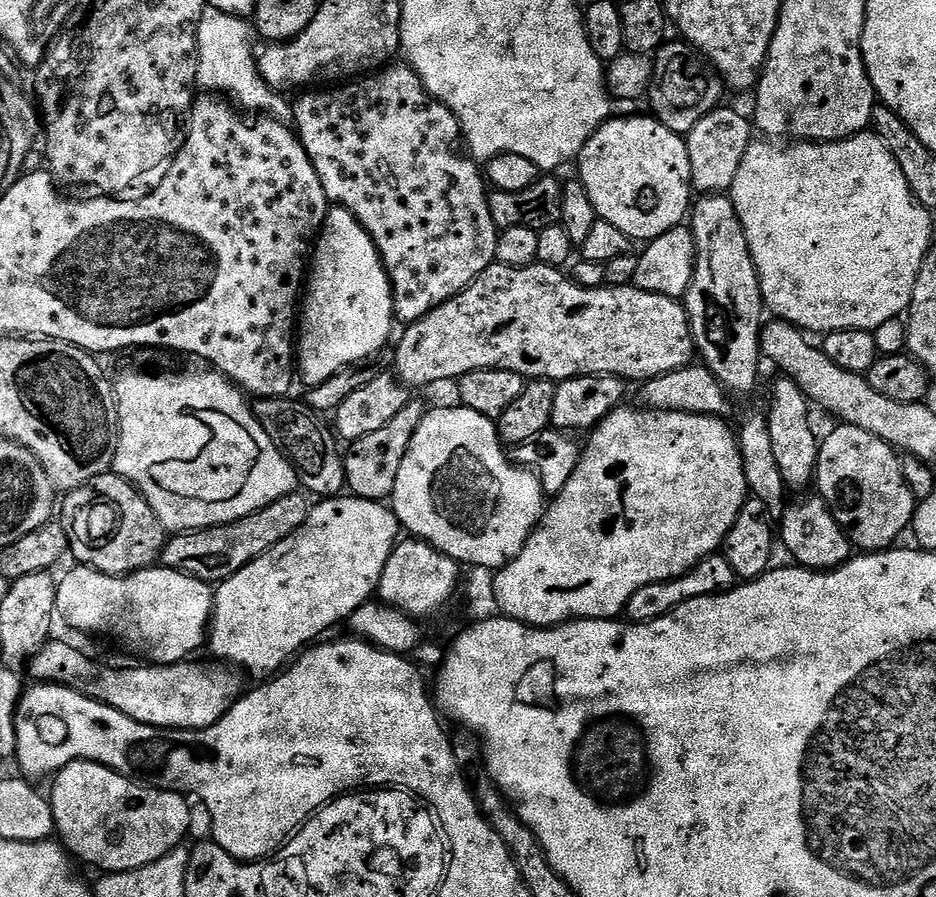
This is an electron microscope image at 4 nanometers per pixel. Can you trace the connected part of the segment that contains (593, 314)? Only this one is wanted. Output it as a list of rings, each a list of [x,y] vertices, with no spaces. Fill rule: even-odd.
[[[493,262],[470,287],[435,308],[430,314],[423,316],[421,320],[415,320],[403,329],[404,333],[396,344],[396,369],[394,369],[396,379],[409,389],[415,390],[415,388],[424,388],[427,384],[440,384],[443,380],[459,381],[460,377],[476,372],[480,368],[501,368],[516,372],[525,378],[553,382],[573,380],[575,376],[618,376],[625,382],[631,382],[631,380],[643,382],[658,378],[662,374],[670,374],[670,370],[686,368],[693,363],[696,343],[692,340],[692,331],[688,326],[688,314],[679,299],[647,292],[635,286],[581,288],[575,279],[568,277],[567,280],[564,274],[561,269],[551,268],[539,262],[529,268],[511,268],[505,264]]]

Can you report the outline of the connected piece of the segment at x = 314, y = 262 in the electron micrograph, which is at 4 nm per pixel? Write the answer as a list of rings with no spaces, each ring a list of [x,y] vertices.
[[[339,206],[329,207],[324,225],[320,227],[320,231],[314,241],[314,251],[310,256],[310,267],[306,272],[306,291],[302,296],[302,307],[298,312],[298,339],[294,344],[294,364],[298,369],[298,376],[304,379],[303,387],[305,389],[317,388],[322,382],[326,382],[331,376],[336,376],[345,368],[351,368],[364,362],[367,356],[372,356],[375,352],[380,352],[384,348],[384,343],[388,340],[388,335],[392,332],[392,324],[394,325],[394,313],[392,310],[392,284],[388,281],[388,275],[384,269],[384,264],[380,261],[380,251],[374,246],[374,242],[370,238],[370,234],[366,234],[366,230],[354,218],[354,214],[350,214],[344,208]]]

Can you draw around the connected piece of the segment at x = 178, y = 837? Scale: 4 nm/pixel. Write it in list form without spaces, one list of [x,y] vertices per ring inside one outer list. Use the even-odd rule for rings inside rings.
[[[89,760],[70,762],[52,782],[52,817],[63,847],[101,873],[150,866],[181,847],[189,835],[188,804],[181,793],[153,788]]]

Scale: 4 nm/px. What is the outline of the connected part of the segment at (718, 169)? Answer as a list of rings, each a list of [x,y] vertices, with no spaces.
[[[718,106],[708,115],[704,115],[686,134],[687,152],[690,154],[691,178],[693,187],[702,194],[720,194],[732,187],[738,166],[753,139],[753,127],[749,117],[736,110]]]

